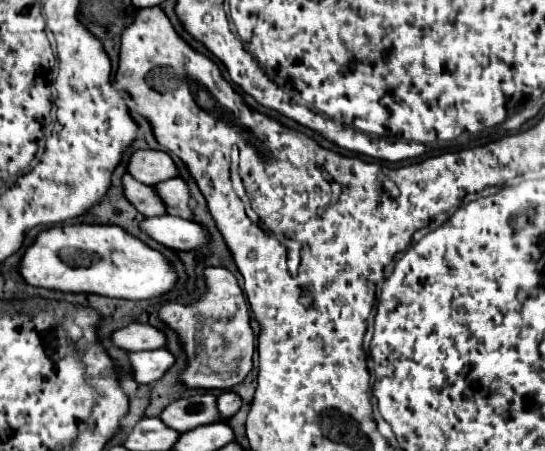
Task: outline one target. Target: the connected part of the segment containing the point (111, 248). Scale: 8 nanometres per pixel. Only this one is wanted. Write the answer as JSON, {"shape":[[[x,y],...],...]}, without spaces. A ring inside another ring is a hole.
{"shape":[[[61,225],[41,231],[17,267],[27,285],[63,293],[95,293],[115,299],[149,299],[173,289],[177,275],[155,249],[117,225]]]}

